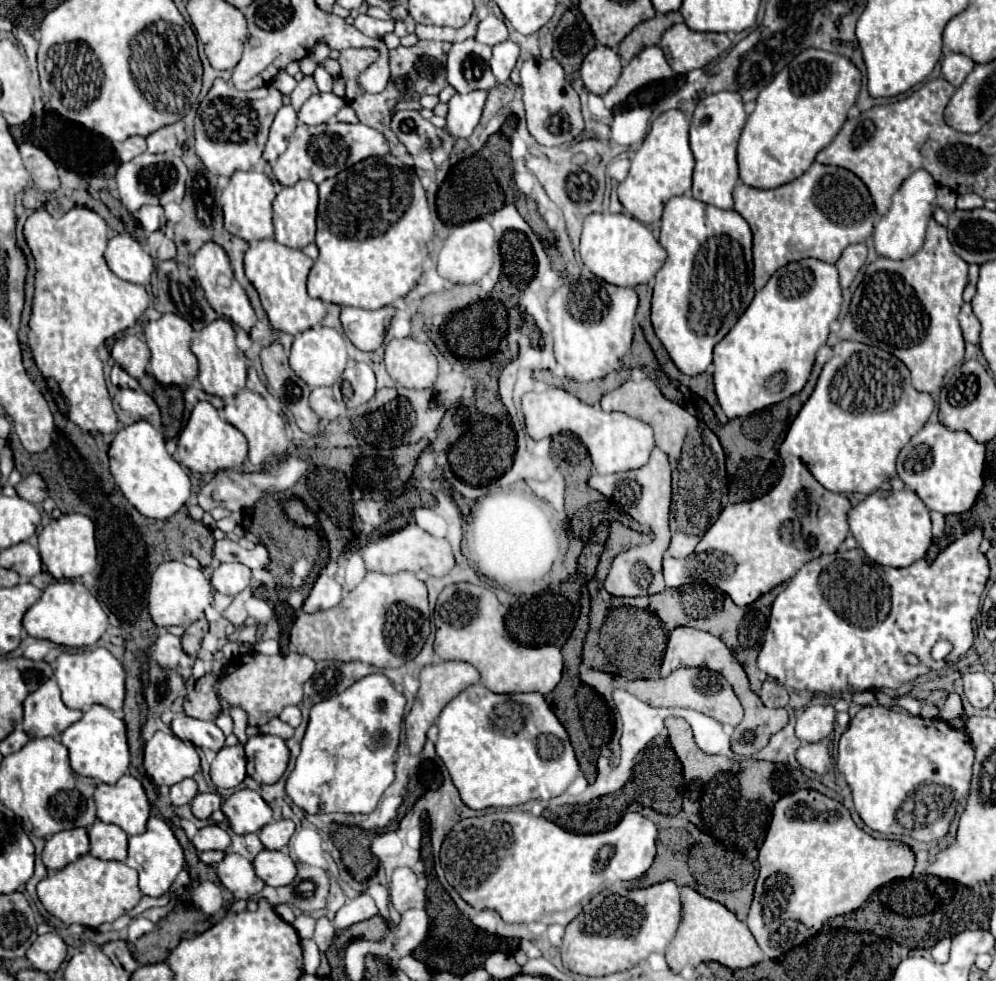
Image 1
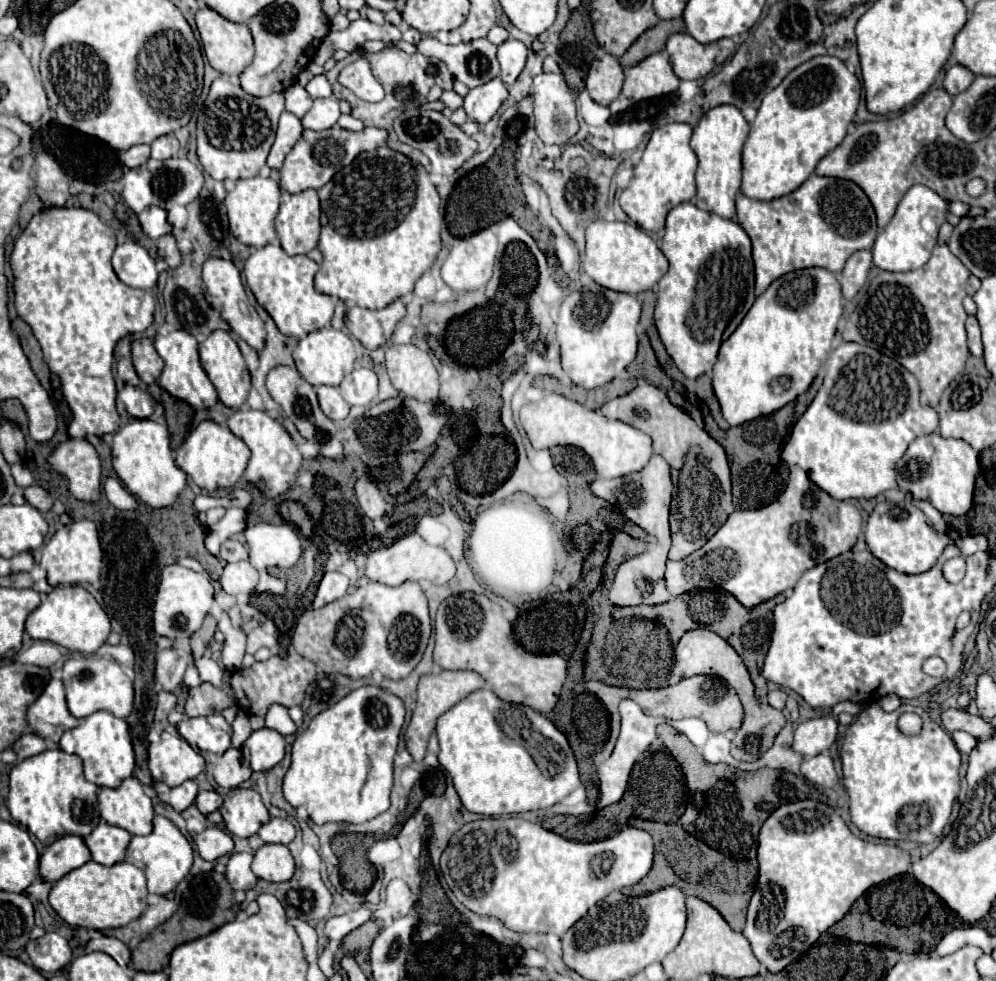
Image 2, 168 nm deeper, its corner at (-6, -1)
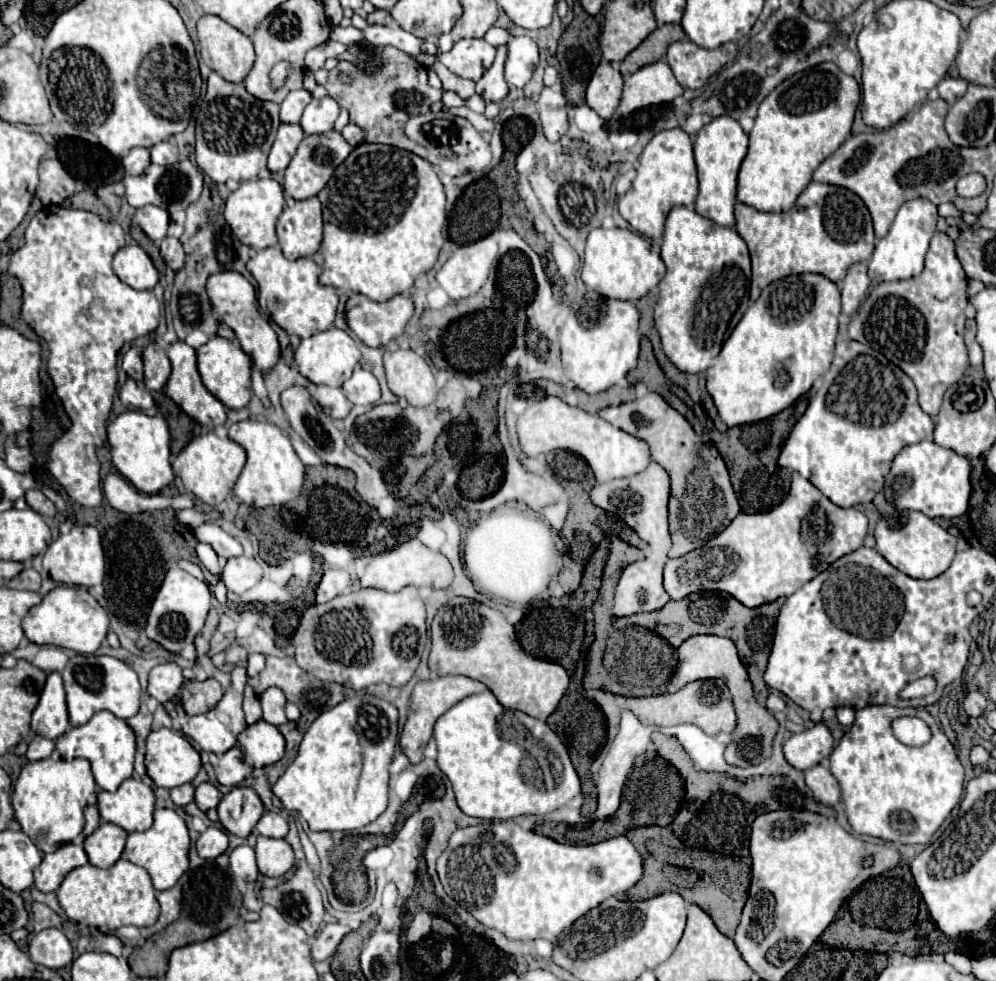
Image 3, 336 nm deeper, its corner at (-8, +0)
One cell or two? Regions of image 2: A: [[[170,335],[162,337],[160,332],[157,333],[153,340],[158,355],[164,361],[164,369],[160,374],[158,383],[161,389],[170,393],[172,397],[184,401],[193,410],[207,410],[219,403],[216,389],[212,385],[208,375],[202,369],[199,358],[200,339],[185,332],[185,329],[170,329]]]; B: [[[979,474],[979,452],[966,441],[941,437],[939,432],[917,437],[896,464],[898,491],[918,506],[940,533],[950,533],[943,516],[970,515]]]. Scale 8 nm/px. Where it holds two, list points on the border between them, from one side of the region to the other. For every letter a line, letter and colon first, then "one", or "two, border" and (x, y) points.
A: one
B: two, border (904, 493), (908, 492), (915, 499), (928, 501), (943, 515)

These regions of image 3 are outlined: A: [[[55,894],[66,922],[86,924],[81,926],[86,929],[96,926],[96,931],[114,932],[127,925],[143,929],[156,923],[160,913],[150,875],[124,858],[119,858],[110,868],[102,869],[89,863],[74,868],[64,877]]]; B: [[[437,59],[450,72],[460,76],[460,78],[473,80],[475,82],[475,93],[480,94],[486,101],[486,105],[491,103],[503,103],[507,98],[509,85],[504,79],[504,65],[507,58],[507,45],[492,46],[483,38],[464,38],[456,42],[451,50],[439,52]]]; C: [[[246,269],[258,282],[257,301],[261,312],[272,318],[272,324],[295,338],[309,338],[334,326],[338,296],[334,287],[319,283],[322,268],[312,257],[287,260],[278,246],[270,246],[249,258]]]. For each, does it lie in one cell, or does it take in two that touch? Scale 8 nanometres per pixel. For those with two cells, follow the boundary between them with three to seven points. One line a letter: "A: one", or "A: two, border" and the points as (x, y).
A: one
B: two, border (497, 47), (490, 66), (475, 83)
C: one

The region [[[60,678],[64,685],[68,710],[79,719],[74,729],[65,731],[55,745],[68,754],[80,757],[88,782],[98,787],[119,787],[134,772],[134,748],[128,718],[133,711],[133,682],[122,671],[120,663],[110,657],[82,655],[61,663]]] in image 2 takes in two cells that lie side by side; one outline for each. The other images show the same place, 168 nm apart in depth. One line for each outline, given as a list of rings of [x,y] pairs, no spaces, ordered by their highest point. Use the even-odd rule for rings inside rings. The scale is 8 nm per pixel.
[[[82,655],[61,663],[60,678],[64,685],[68,710],[73,717],[81,720],[96,711],[108,711],[118,718],[128,718],[133,711],[135,692],[133,682],[122,671],[120,663],[110,657]]]
[[[96,711],[82,718],[77,727],[64,732],[55,746],[68,754],[80,757],[85,778],[98,787],[119,787],[122,781],[135,771],[135,753],[128,722],[108,711]]]

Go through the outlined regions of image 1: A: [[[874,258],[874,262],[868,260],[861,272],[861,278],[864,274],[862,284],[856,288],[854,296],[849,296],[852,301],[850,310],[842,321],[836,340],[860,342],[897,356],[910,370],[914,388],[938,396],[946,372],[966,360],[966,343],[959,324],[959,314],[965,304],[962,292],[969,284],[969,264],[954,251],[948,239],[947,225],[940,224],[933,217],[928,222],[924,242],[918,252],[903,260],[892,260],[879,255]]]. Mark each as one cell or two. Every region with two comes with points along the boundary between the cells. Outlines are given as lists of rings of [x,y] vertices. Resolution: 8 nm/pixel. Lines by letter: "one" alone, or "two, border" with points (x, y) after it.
A: one

